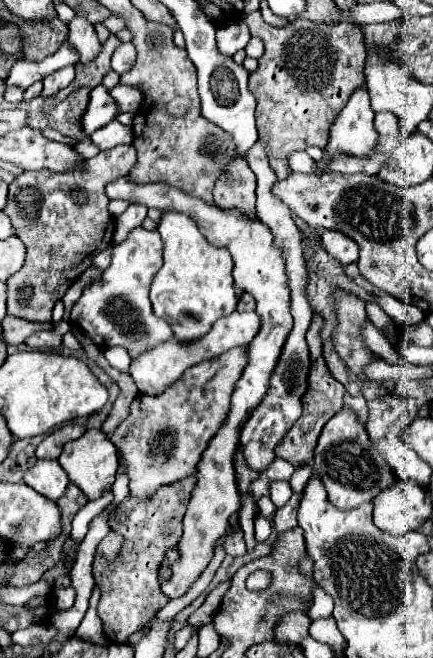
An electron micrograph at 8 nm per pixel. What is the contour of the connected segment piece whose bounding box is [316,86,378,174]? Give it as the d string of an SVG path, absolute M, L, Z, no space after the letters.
M358 88L340 116L336 118L336 124L332 126L332 136L328 146L324 148L324 158L318 164L318 174L326 172L326 164L330 156L338 152L356 154L356 156L368 156L372 154L372 148L376 148L378 134L374 130L374 110L370 106L370 94L368 88Z

